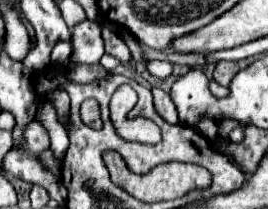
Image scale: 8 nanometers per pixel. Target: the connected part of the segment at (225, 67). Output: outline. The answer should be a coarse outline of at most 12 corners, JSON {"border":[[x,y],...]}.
{"border":[[251,58],[237,62],[217,62],[215,80],[221,86],[229,86],[241,68]]}

